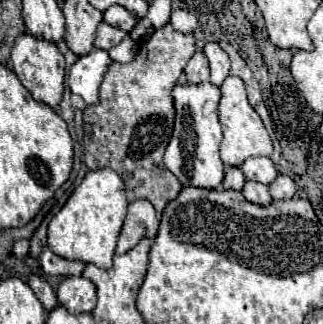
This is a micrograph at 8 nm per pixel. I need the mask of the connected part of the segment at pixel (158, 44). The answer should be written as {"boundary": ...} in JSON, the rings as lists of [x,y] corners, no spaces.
{"boundary":[[[166,23],[164,27],[156,29],[152,35],[140,41],[138,55],[132,63],[110,65],[100,85],[100,101],[84,109],[84,163],[88,165],[88,169],[102,169],[110,165],[122,177],[128,201],[148,199],[154,205],[156,213],[162,213],[168,201],[172,201],[182,189],[178,177],[164,167],[162,155],[174,129],[174,97],[170,95],[170,91],[174,89],[180,73],[184,71],[188,59],[194,53],[196,53],[194,33],[178,33],[172,29],[170,23]]]}

